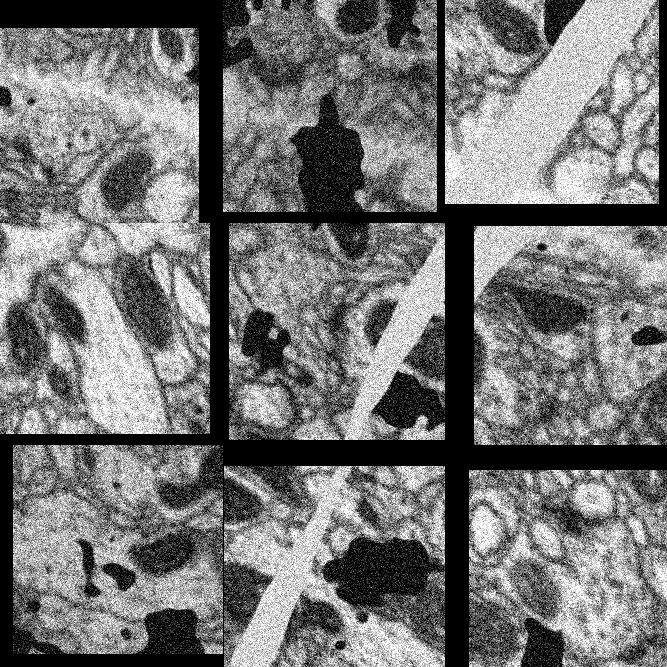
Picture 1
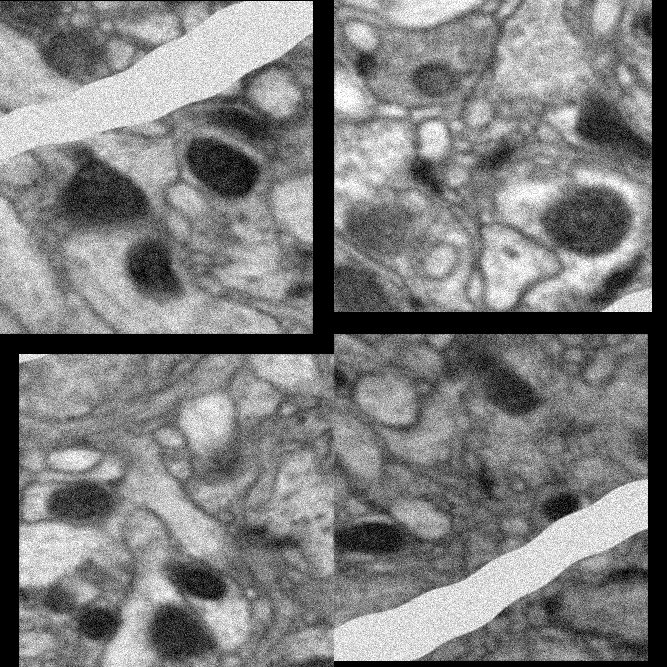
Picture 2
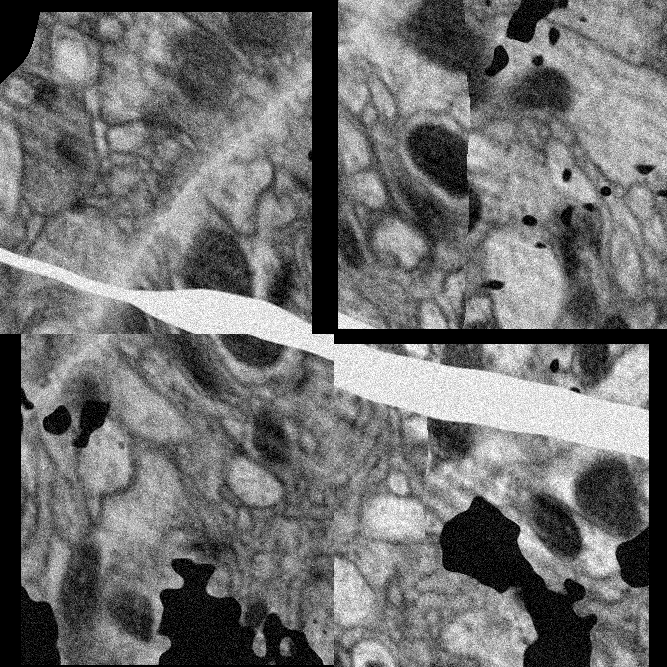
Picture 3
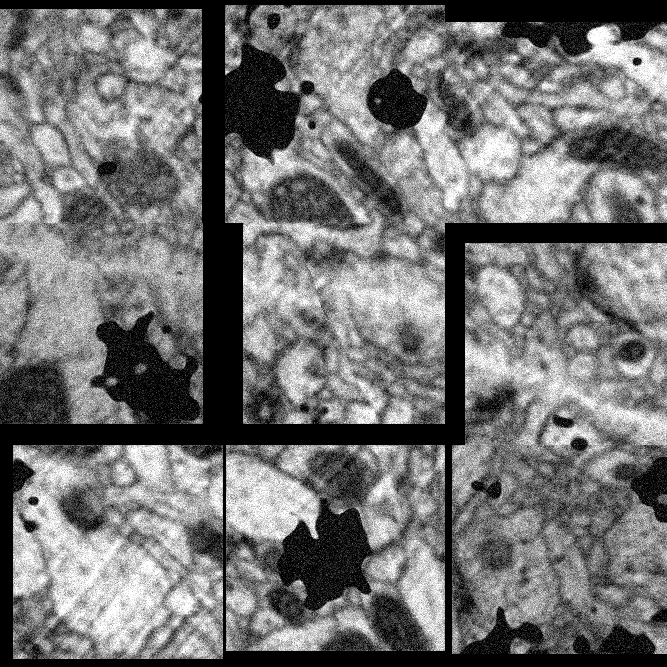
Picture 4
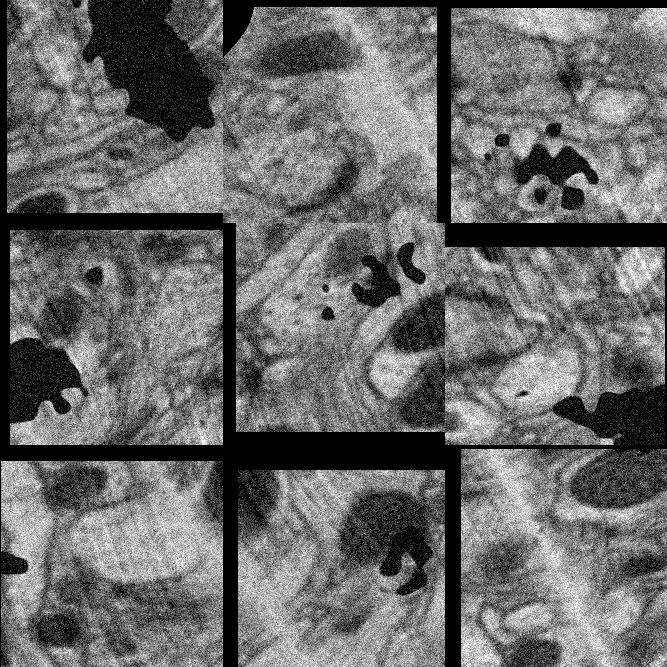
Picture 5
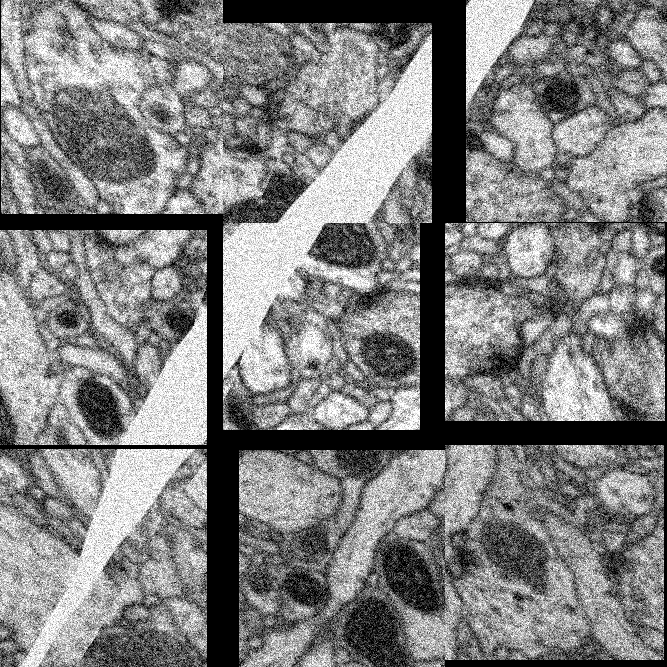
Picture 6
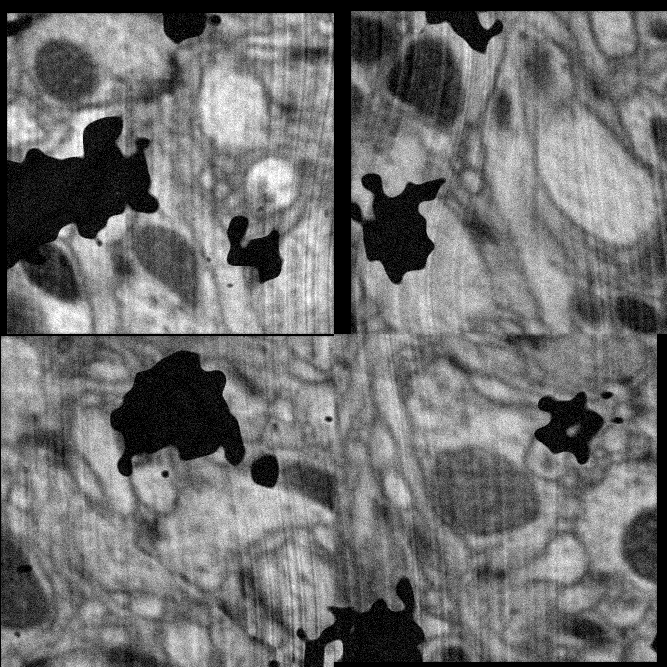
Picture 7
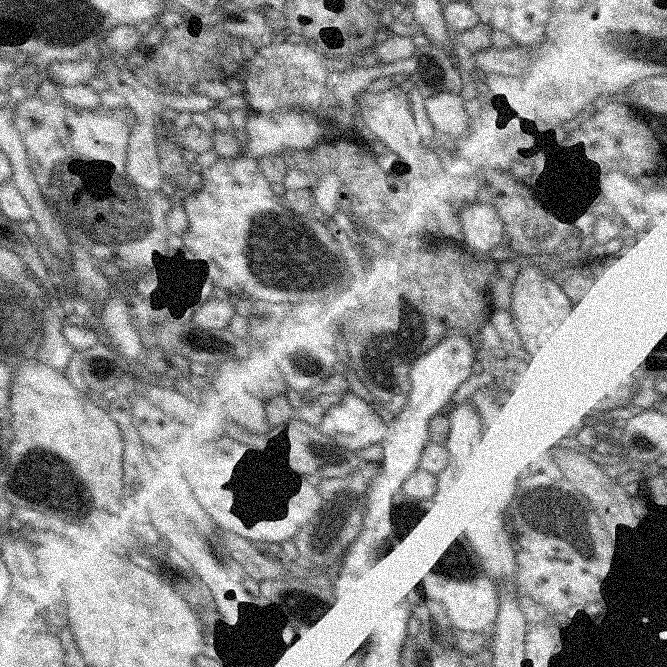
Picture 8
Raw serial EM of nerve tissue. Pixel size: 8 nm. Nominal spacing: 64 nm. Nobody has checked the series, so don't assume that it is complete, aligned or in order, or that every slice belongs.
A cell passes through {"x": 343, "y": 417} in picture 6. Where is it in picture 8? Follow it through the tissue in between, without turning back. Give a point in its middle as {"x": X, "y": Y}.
{"x": 352, "y": 423}

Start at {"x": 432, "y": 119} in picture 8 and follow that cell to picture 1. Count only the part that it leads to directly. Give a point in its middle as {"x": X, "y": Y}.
{"x": 581, "y": 175}

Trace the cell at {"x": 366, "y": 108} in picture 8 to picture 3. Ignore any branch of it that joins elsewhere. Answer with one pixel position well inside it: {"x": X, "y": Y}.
{"x": 143, "y": 408}

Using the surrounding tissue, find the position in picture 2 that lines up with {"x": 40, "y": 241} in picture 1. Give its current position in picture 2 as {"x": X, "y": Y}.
{"x": 157, "y": 578}

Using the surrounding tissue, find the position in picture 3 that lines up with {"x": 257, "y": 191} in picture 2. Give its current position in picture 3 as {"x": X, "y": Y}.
{"x": 485, "y": 222}

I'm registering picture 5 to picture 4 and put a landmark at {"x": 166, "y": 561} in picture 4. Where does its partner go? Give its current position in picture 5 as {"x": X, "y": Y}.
{"x": 248, "y": 650}

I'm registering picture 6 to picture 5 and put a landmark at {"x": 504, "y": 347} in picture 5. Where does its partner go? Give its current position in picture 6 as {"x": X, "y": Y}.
{"x": 618, "y": 385}

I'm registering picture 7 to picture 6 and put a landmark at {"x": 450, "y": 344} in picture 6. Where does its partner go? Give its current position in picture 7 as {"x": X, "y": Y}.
{"x": 101, "y": 68}

